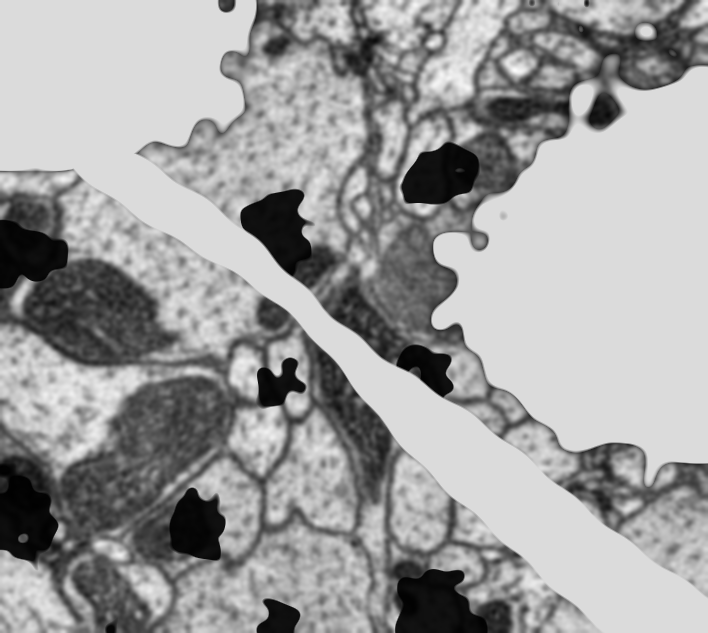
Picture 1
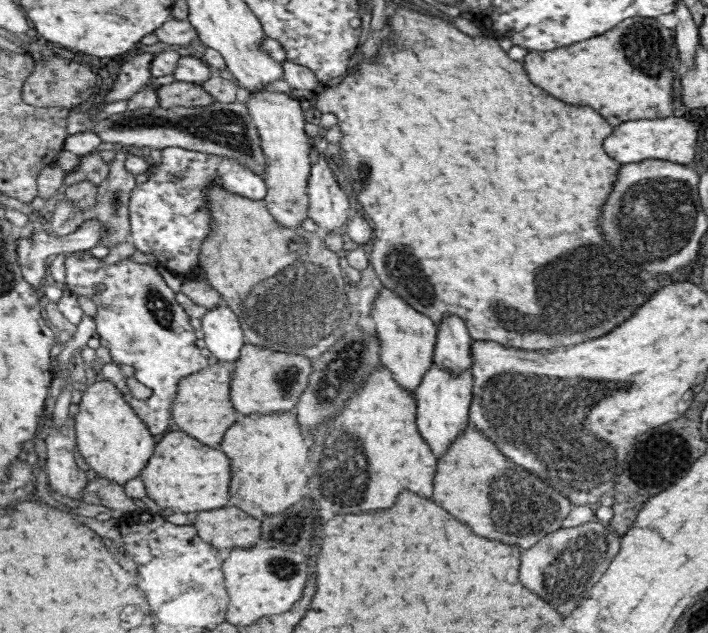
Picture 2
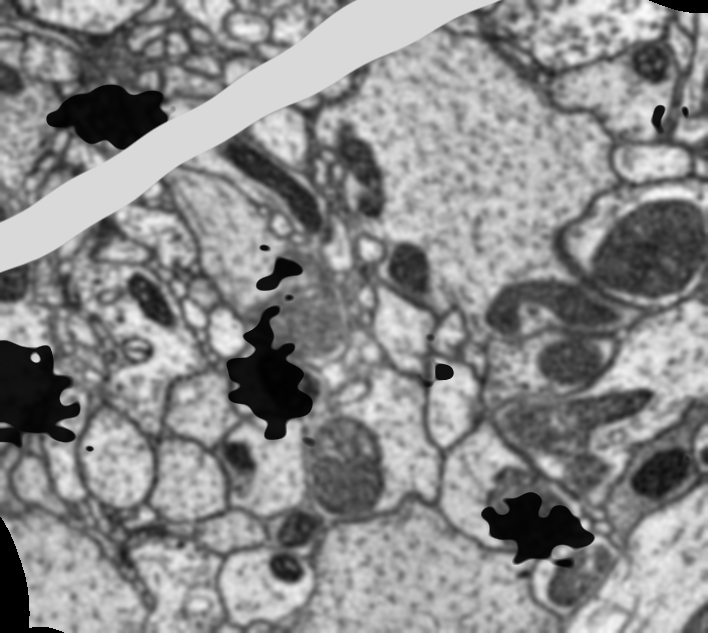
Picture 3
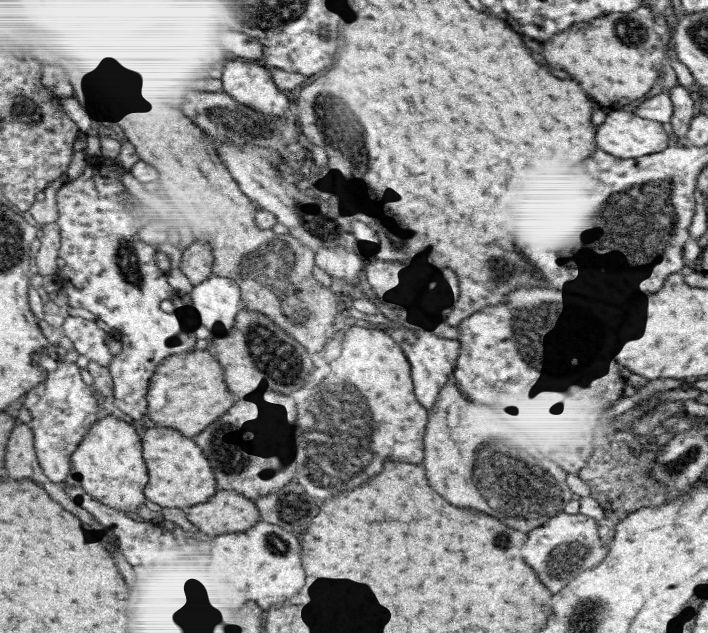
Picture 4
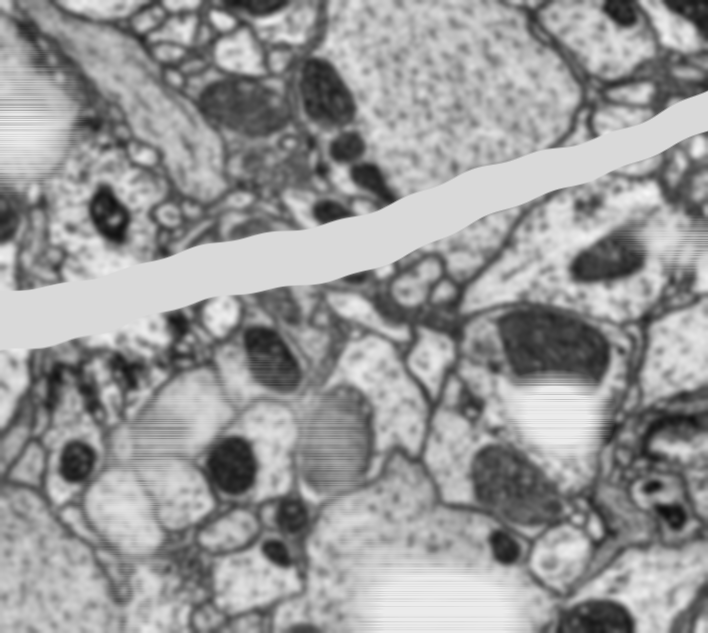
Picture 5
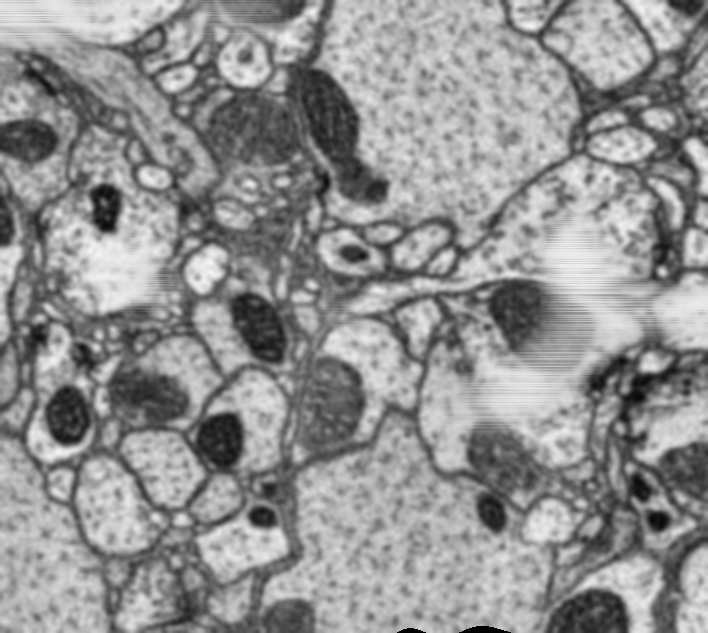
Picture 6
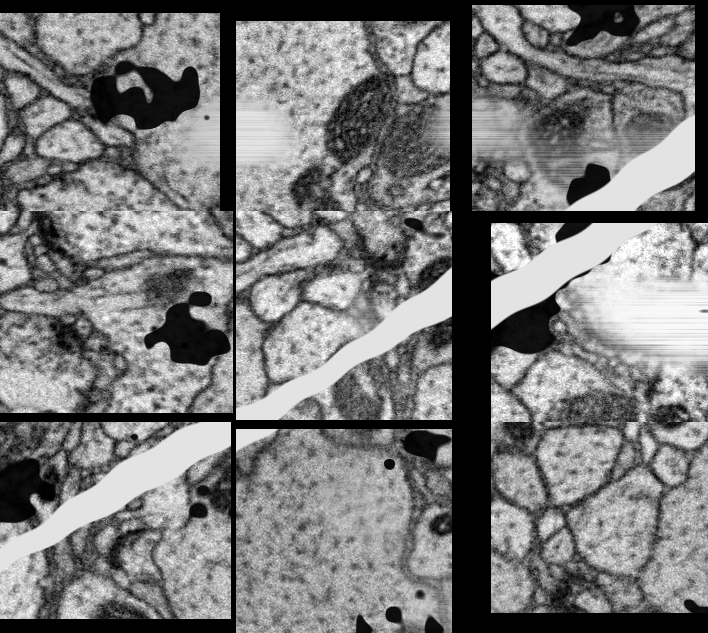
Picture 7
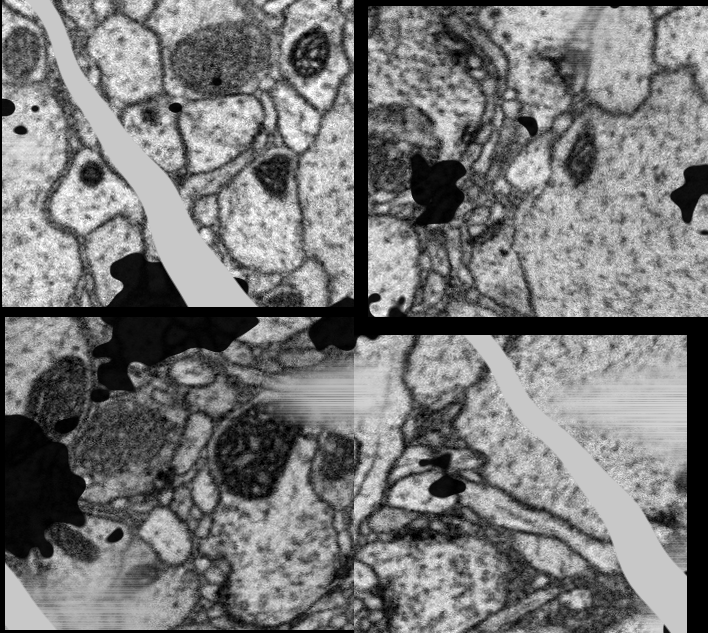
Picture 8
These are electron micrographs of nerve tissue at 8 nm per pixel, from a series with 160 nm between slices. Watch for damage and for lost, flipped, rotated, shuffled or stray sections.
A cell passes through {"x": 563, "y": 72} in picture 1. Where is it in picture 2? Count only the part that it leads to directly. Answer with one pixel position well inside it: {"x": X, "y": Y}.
{"x": 180, "y": 94}

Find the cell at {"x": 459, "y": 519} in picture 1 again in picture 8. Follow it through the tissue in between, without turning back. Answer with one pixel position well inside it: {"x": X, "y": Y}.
{"x": 216, "y": 129}

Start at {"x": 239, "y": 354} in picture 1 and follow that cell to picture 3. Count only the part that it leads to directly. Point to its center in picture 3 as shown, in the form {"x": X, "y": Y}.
{"x": 450, "y": 333}

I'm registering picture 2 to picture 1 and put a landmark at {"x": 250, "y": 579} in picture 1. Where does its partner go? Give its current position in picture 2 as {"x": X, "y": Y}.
{"x": 450, "y": 570}

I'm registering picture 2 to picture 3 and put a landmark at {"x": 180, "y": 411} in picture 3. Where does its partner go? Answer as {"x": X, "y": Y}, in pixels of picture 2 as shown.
{"x": 176, "y": 403}

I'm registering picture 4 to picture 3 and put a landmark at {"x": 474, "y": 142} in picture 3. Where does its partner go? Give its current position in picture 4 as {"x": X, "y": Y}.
{"x": 461, "y": 117}

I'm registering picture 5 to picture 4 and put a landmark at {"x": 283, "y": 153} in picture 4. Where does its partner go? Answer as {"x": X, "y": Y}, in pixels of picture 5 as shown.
{"x": 277, "y": 130}

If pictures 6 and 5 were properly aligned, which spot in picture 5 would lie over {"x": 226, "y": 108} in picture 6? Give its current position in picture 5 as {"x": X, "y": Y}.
{"x": 220, "y": 88}

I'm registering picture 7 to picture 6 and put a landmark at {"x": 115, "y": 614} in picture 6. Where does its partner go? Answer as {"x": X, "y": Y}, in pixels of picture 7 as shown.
{"x": 617, "y": 604}

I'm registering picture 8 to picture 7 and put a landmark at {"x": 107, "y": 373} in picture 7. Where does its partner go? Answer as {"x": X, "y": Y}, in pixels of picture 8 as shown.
{"x": 479, "y": 102}

